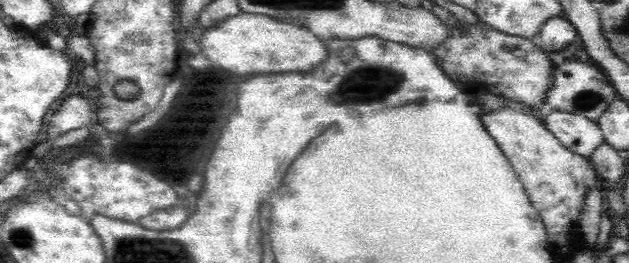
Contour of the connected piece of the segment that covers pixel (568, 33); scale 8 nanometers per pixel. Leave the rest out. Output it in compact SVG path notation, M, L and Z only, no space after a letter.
M556 18L543 24L535 40L549 55L552 52L562 52L564 48L568 48L576 40L576 34L576 29L570 21Z

